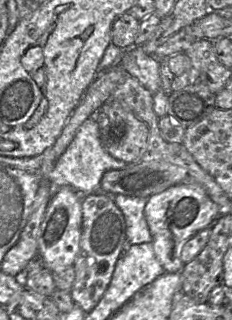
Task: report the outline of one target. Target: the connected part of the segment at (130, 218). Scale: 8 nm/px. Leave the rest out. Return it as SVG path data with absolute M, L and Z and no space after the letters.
M112 196L123 213L126 224L126 239L132 244L152 243L152 235L144 215L148 198Z

